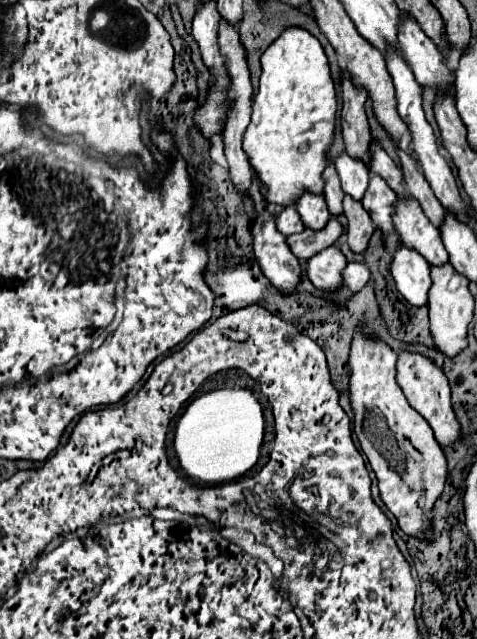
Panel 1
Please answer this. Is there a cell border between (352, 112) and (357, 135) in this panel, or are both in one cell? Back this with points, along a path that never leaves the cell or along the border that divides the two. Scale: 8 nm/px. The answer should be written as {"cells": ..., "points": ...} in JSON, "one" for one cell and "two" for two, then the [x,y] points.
{"cells":"one","points":[[356,124]]}

